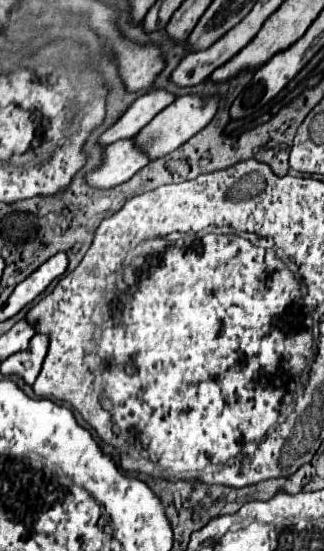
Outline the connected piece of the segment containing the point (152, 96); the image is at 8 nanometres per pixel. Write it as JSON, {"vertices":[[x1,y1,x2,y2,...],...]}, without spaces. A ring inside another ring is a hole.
{"vertices":[[156,89,156,91,150,91,142,97,138,97,128,107,128,111,110,129,106,129,100,135,98,145,110,145,110,143,120,141,120,139,132,139,146,123,150,123,174,99,176,97,164,89]]}

